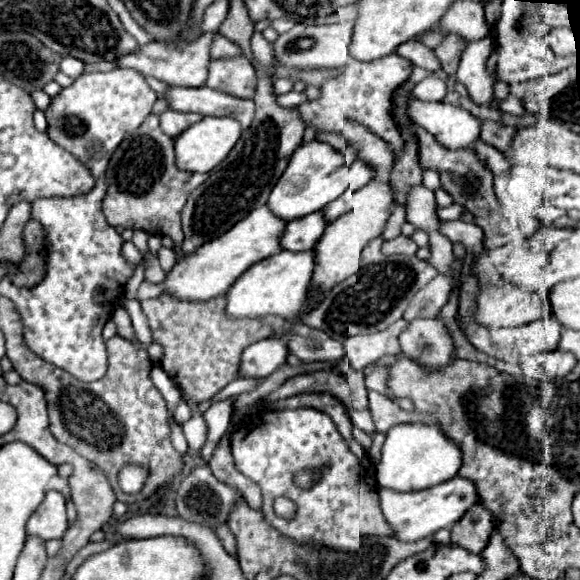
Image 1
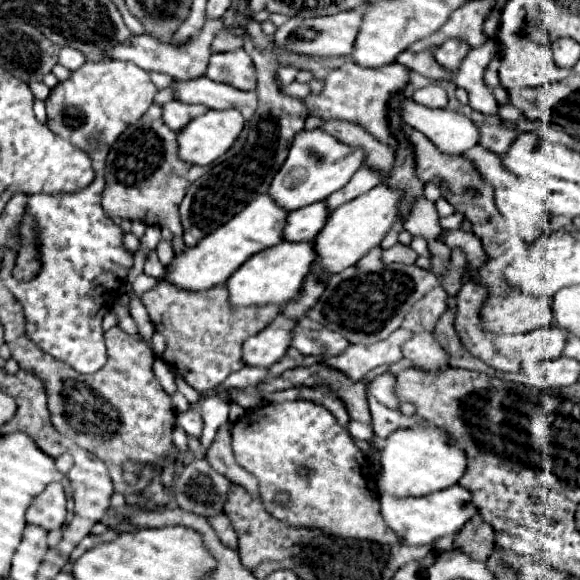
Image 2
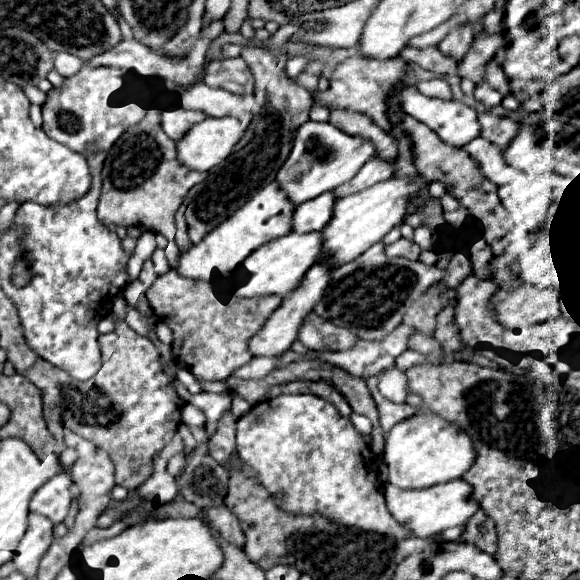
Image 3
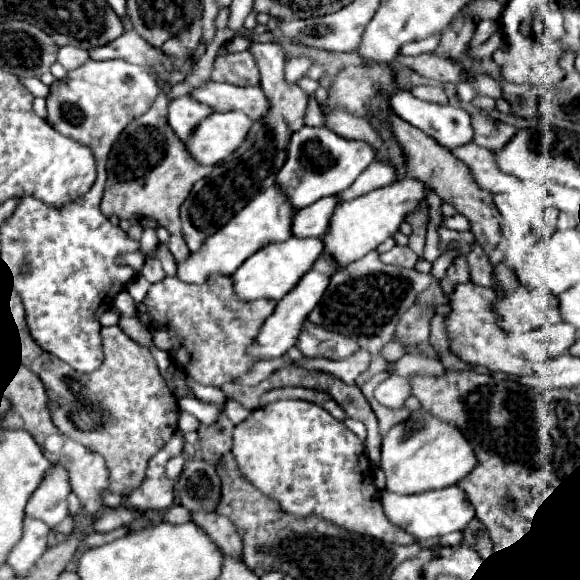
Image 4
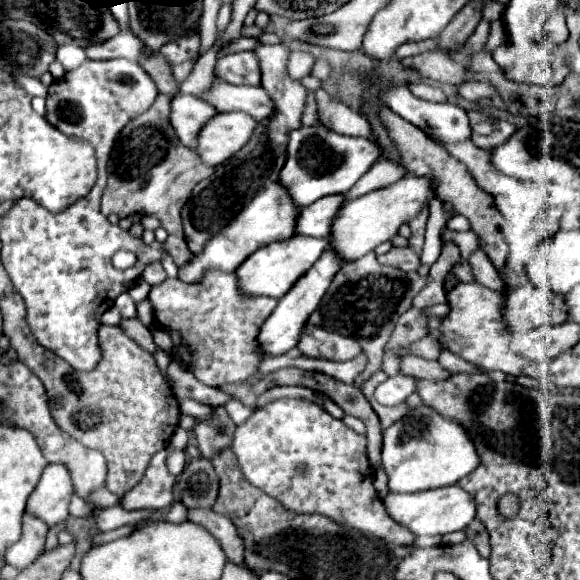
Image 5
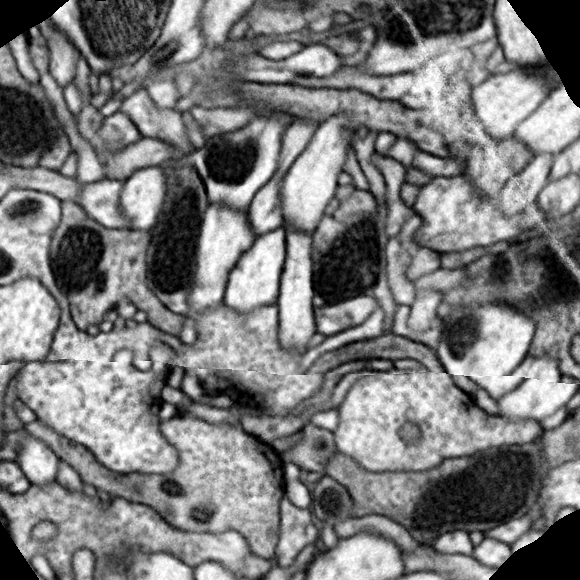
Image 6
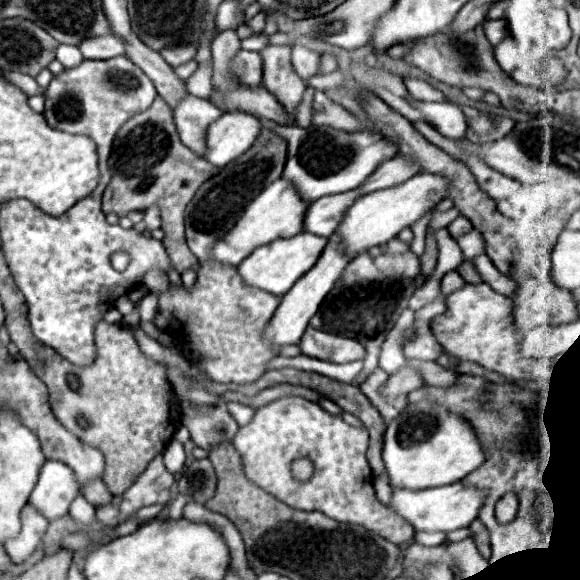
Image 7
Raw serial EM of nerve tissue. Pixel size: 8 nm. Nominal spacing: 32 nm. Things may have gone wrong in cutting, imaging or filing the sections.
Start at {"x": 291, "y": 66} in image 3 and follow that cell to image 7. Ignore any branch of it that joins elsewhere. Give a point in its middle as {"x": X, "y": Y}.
{"x": 307, "y": 62}

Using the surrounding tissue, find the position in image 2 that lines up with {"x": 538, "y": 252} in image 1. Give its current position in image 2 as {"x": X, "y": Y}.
{"x": 539, "y": 260}

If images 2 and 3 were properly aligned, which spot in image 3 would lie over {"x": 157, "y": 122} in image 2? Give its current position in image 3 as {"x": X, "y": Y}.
{"x": 153, "y": 128}

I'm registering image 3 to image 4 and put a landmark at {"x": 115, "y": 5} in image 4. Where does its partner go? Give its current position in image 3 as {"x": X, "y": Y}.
{"x": 111, "y": 11}

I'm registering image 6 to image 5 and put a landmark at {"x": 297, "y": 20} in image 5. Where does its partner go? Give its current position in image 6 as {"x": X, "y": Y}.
{"x": 135, "y": 62}

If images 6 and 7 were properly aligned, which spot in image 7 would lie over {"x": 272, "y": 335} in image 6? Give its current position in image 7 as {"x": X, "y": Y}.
{"x": 258, "y": 323}

